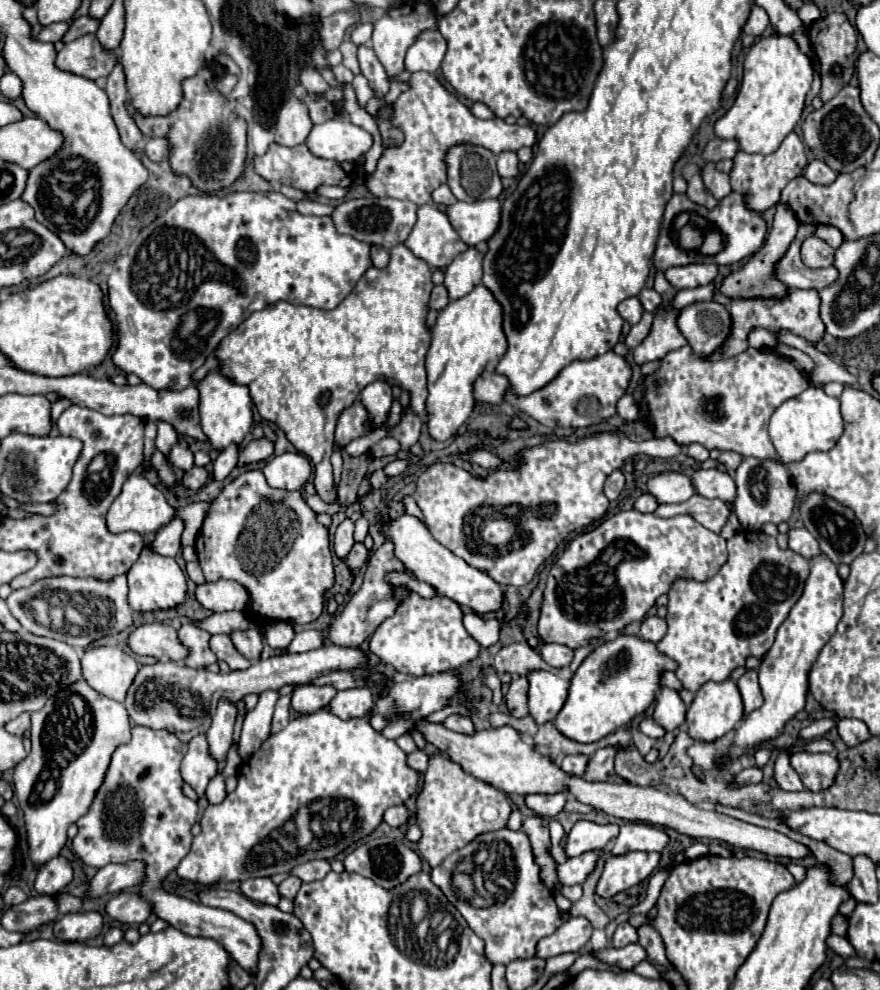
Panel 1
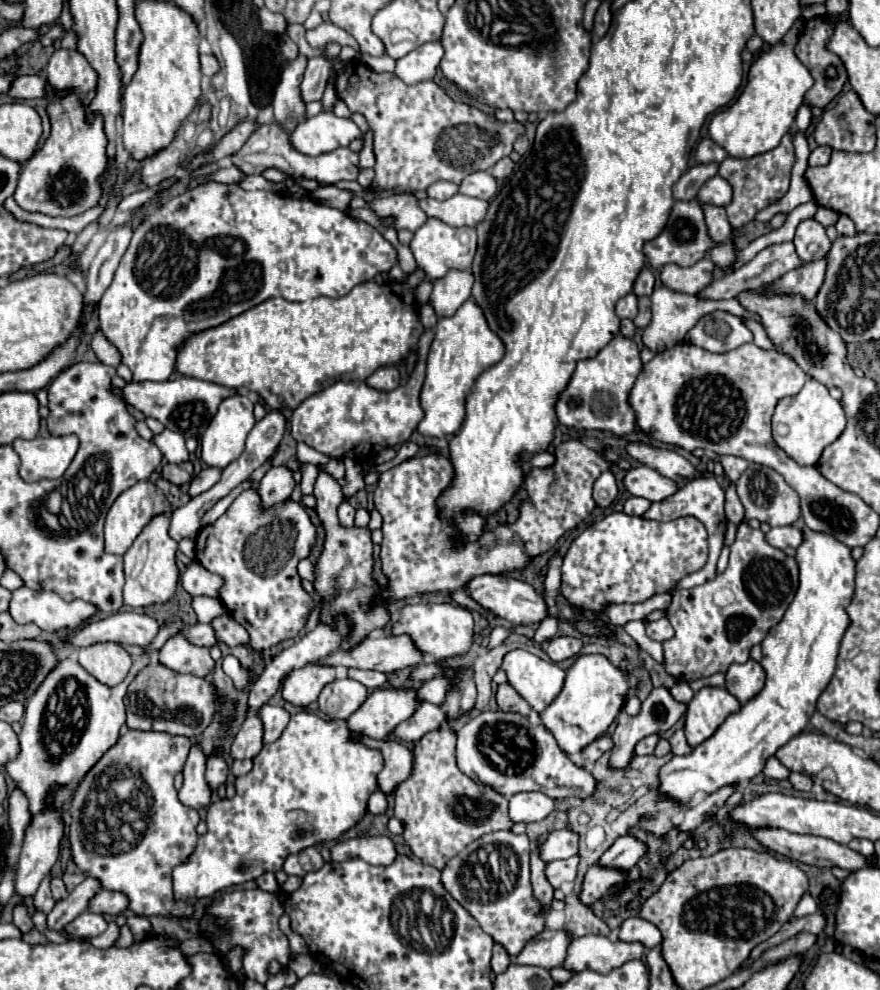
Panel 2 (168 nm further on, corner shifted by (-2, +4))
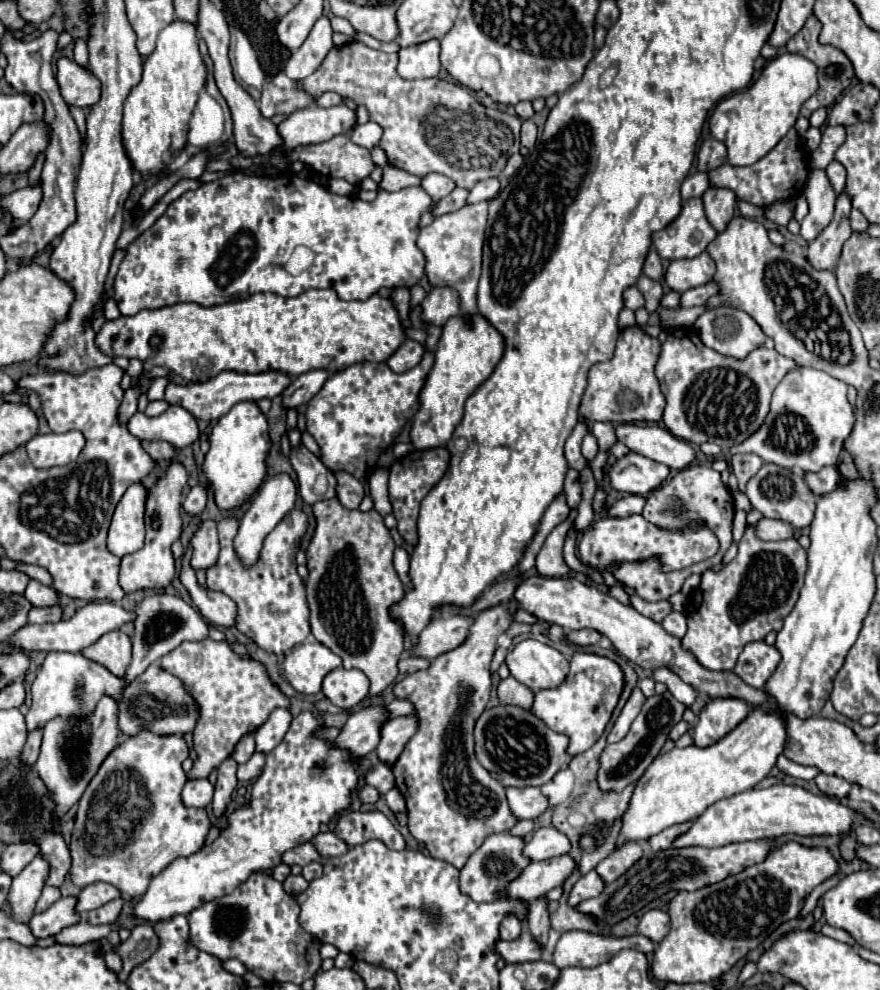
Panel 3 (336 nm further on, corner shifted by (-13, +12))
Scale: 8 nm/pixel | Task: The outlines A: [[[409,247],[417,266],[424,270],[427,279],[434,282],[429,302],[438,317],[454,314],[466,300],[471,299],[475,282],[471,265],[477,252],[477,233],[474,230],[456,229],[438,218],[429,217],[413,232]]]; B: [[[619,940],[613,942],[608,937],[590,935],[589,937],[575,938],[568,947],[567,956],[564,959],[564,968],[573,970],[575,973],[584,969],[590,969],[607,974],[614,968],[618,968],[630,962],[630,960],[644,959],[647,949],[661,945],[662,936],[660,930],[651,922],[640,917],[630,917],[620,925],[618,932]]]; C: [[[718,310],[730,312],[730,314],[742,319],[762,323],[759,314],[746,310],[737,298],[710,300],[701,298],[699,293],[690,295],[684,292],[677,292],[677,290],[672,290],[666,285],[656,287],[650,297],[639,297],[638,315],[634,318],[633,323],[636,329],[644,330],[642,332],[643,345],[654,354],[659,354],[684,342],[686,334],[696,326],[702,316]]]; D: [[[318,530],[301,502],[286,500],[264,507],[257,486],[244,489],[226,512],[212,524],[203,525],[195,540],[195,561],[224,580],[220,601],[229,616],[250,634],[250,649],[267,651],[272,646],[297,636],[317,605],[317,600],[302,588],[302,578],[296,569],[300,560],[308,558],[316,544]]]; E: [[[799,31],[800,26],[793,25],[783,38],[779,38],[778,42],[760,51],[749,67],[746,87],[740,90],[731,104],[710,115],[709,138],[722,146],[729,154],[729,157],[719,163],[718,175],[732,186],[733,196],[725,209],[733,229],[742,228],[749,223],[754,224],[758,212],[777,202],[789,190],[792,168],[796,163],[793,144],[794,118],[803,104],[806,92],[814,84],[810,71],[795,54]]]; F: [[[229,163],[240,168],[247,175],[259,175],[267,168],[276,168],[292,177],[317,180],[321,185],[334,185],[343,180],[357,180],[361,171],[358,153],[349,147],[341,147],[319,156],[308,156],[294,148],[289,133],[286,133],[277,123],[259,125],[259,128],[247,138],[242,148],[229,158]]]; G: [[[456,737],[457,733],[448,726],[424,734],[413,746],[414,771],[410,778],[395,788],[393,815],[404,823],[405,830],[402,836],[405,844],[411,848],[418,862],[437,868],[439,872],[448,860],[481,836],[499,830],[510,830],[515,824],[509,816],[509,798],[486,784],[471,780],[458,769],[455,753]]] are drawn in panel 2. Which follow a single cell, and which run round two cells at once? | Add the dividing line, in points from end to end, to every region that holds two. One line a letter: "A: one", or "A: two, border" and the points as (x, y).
A: two, border (470, 269), (453, 267), (433, 281)
B: two, border (619, 939), (623, 941), (639, 941), (647, 948)
C: two, border (649, 297), (651, 318), (643, 329)
D: one
E: two, border (792, 130), (788, 131), (772, 149), (749, 157), (729, 156)
F: one
G: one

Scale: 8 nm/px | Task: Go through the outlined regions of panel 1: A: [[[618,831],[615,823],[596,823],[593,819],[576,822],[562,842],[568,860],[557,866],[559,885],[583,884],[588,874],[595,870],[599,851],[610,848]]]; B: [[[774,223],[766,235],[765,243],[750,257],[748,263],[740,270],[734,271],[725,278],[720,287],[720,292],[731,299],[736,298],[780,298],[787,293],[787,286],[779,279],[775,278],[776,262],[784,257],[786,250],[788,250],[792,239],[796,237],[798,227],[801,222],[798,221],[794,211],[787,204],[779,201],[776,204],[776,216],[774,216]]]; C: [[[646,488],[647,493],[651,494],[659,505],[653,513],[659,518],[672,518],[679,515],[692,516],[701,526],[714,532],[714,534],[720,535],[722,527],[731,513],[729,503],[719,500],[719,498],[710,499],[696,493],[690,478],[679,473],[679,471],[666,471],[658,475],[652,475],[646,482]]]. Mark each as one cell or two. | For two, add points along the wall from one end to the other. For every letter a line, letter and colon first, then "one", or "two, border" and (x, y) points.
A: two, border (598, 851), (590, 850), (568, 858)
B: one
C: two, border (695, 493), (684, 501), (661, 503), (659, 505)

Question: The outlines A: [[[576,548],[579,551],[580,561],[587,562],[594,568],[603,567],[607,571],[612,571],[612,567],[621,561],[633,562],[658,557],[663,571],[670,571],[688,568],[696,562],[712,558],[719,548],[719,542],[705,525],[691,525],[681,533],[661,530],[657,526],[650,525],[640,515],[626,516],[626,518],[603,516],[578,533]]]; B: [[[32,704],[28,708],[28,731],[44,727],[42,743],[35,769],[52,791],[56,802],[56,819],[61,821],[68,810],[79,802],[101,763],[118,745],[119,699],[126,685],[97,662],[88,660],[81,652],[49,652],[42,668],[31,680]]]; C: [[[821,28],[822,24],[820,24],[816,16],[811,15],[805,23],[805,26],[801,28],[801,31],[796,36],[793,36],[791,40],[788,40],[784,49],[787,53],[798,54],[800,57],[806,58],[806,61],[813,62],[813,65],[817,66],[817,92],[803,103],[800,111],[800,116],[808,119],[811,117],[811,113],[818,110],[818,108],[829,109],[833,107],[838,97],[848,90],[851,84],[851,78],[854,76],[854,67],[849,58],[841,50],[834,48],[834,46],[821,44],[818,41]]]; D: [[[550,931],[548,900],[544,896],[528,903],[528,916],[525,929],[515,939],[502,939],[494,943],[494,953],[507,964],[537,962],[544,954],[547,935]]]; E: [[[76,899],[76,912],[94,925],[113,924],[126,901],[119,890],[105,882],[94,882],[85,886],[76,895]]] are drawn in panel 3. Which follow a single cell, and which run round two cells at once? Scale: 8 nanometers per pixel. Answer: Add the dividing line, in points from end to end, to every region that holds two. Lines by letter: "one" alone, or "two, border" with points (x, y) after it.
A: one
B: two, border (118, 700), (113, 695), (105, 693), (88, 714), (58, 715), (52, 717), (44, 727)
C: one
D: two, border (525, 928), (528, 930), (529, 935), (543, 947)
E: two, border (121, 897), (110, 899), (100, 906), (91, 909), (84, 917)

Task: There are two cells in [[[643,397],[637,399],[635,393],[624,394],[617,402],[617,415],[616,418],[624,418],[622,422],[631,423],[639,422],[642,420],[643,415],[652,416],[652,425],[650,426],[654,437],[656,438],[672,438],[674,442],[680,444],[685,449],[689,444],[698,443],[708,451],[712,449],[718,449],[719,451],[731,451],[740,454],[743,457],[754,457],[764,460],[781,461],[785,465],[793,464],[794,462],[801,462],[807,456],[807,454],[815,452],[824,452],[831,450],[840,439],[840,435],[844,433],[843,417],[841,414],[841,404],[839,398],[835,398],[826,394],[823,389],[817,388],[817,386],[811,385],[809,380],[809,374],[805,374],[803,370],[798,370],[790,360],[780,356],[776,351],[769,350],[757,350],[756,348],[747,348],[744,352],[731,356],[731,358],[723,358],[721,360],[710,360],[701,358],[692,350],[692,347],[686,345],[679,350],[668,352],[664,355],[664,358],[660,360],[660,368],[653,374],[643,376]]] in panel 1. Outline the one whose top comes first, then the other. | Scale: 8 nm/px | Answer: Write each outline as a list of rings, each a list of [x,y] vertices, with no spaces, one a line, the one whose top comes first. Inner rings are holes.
[[[689,345],[664,355],[660,368],[653,374],[643,376],[642,383],[641,399],[637,399],[635,393],[628,393],[618,400],[616,418],[622,416],[622,422],[639,422],[646,414],[652,416],[650,428],[654,437],[672,438],[685,449],[689,444],[698,443],[708,451],[717,448],[719,451],[736,452],[743,457],[774,461],[779,461],[779,456],[768,432],[770,417],[786,400],[796,398],[811,386],[809,374],[798,370],[776,351],[749,347],[731,358],[710,360],[697,356]]]
[[[811,385],[775,410],[769,420],[768,432],[779,461],[785,465],[801,462],[807,454],[831,450],[844,433],[839,398],[829,396],[823,389]]]

